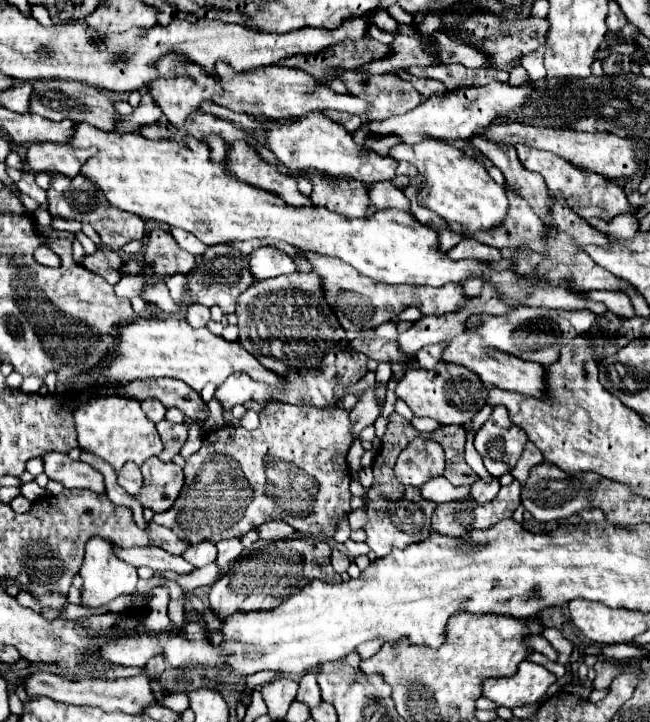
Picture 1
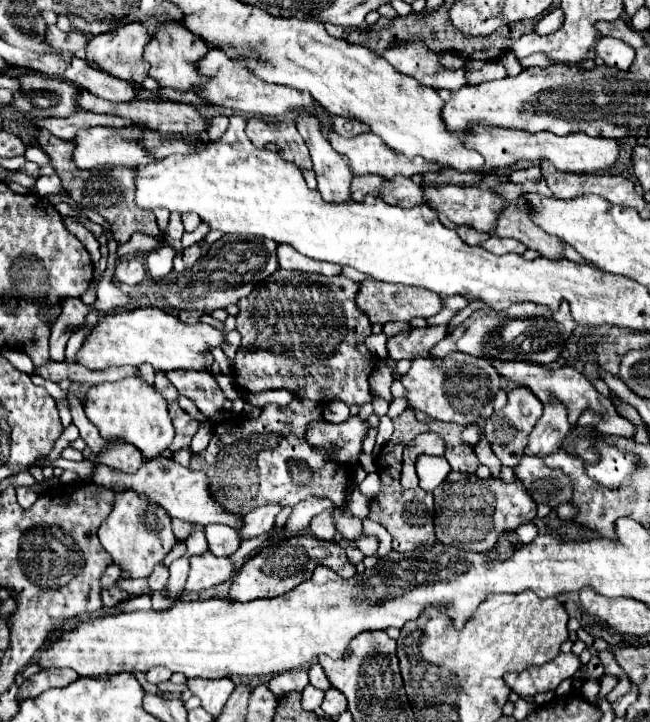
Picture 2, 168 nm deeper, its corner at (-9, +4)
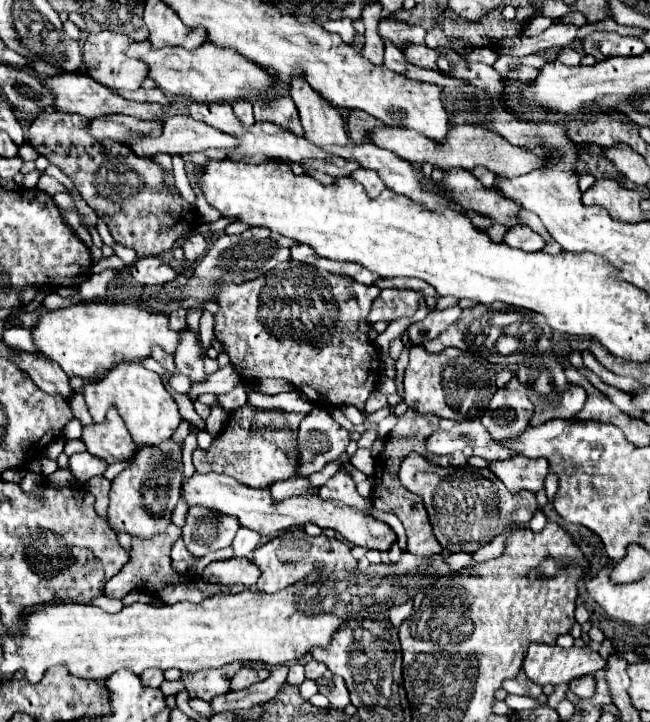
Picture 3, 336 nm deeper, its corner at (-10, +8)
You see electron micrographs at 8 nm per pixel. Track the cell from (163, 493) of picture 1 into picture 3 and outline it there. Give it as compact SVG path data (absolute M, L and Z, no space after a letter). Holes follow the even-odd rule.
M194 472L190 478L182 480L182 496L188 506L204 506L216 514L236 516L240 526L254 530L260 536L274 536L278 530L284 530L290 526L302 526L306 522L314 522L322 528L336 530L340 536L350 540L354 546L388 550L390 544L396 540L396 534L388 524L384 524L368 514L362 514L342 502L330 502L330 500L322 500L312 494L302 494L302 496L296 496L296 498L276 504L274 500L270 500L268 488L254 490L254 488L248 488L248 486L236 482L234 478L230 478L226 474Z

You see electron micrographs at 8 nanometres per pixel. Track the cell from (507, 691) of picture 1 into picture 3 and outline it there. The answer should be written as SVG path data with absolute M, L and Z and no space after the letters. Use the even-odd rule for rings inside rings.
M530 644L526 658L524 658L524 672L526 676L538 684L566 684L578 676L594 674L596 670L604 668L606 662L600 658L598 652L584 648L560 648L560 646L544 646L544 644Z

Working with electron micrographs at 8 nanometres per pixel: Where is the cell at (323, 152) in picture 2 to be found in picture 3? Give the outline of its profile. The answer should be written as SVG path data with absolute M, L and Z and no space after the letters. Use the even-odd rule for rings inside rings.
M294 80L290 96L298 108L304 138L308 142L316 146L347 144L345 121L332 104L326 104L326 100L322 100L322 96L318 96L308 84L302 84L302 80Z

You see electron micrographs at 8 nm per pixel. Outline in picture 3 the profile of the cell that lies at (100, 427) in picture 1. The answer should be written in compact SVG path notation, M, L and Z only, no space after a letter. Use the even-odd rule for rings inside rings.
M118 364L118 368L112 368L102 380L86 384L82 394L96 424L104 422L106 412L110 408L116 408L124 418L132 440L138 446L158 446L162 440L168 440L182 422L178 406L168 394L168 390L162 386L160 376L156 372L146 370L142 364Z

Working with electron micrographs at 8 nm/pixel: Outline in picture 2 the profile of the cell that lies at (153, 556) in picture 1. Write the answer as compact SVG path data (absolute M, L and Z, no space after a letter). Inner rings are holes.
M211 552L193 556L185 590L199 592L205 588L213 588L221 582L227 582L231 574L233 574L233 564L229 558L217 558Z

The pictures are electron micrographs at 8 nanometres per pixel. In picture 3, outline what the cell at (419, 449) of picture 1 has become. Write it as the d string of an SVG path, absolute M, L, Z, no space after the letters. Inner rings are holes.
M412 452L402 460L400 466L400 482L414 494L420 494L426 502L426 510L430 516L430 524L434 528L434 536L442 544L442 548L450 548L452 544L470 544L480 542L486 544L494 540L508 524L526 524L538 510L534 492L518 492L512 494L506 488L498 488L490 482L490 486L480 486L480 490L472 490L472 486L463 483L456 486L454 478L440 478L440 466L428 462L424 456Z

